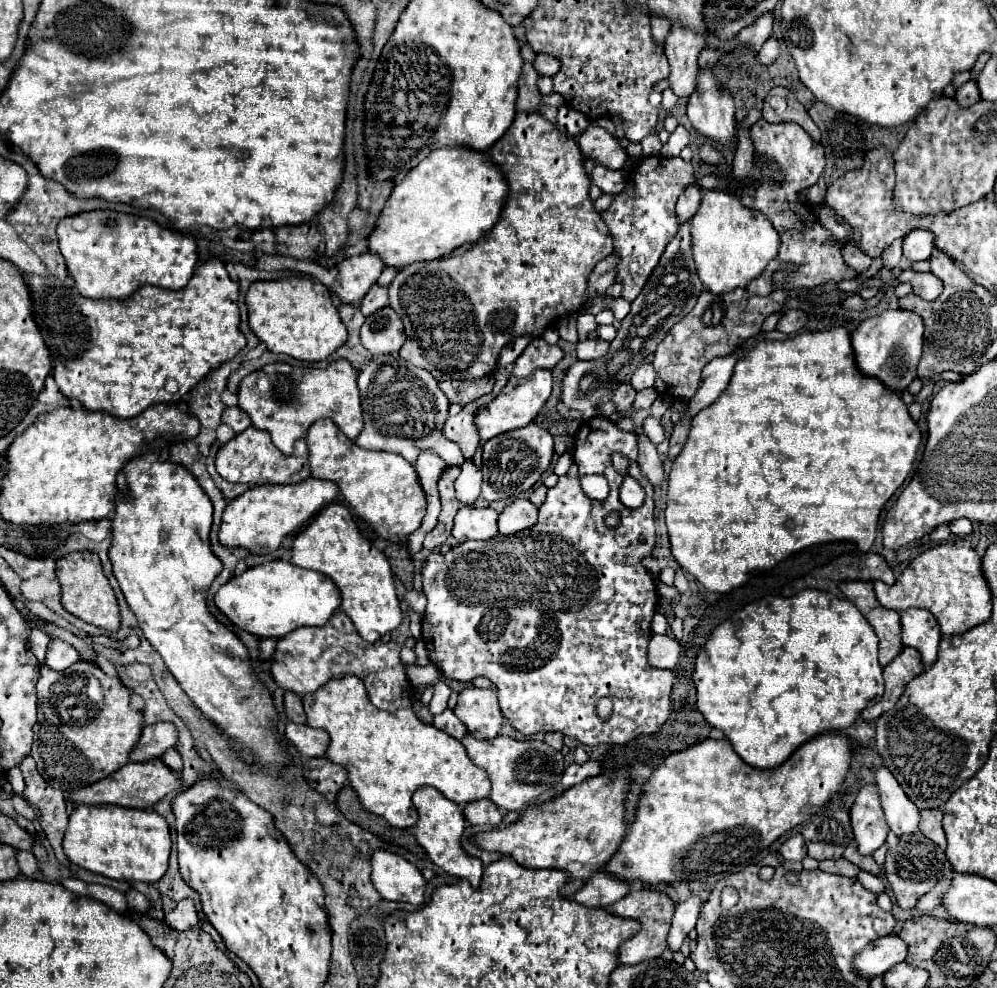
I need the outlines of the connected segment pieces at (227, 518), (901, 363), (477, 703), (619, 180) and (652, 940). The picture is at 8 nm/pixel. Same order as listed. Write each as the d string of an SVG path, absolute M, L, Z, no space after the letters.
M315 477L291 485L257 485L225 507L219 527L219 541L227 547L245 547L251 553L273 553L287 535L315 519L315 515L337 501L337 497L337 483Z
M887 309L877 317L865 319L851 335L857 367L869 375L881 379L893 391L905 391L917 377L915 369L923 353L923 319L907 309Z
M467 687L459 693L457 707L453 709L461 723L465 723L469 735L475 739L493 739L499 735L503 725L503 713L499 707L497 693L491 689Z
M597 165L591 171L593 183L603 191L603 193L621 193L625 189L625 173L621 169L609 169L605 165Z
M641 889L641 891L631 891L627 897L619 899L615 905L611 905L611 911L619 917L629 917L629 919L637 919L641 921L643 929L639 931L639 935L631 937L629 941L625 941L619 947L619 961L625 965L637 965L641 961L647 959L655 959L659 957L665 949L667 949L667 935L671 929L671 919L673 919L673 911L675 911L675 901L663 893L663 891L655 891L655 889Z

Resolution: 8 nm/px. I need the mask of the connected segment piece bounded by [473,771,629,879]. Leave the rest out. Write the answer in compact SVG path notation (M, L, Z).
M615 771L613 775L595 775L539 807L529 807L515 825L479 833L473 841L487 851L511 855L527 869L561 869L573 879L589 879L605 869L625 839L627 793L629 773Z

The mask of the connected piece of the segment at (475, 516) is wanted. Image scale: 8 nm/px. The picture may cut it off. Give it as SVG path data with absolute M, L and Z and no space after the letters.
M461 507L455 515L455 527L453 537L459 543L465 541L489 541L493 539L497 531L497 517L499 513L491 507Z

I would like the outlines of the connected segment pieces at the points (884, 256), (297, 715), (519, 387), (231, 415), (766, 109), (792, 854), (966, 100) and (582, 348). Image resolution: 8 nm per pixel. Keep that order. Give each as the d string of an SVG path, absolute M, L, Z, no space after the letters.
M901 237L901 239L895 239L889 247L885 247L885 251L881 253L881 265L883 265L883 269L895 269L897 265L899 265L899 261L901 261L901 257L903 257L903 253L901 253L901 243L903 243L903 239L905 237Z
M285 693L285 715L293 723L305 723L305 711L303 711L303 701L297 693Z
M535 371L533 375L529 375L525 379L519 379L515 375L509 377L507 385L501 389L501 393L495 397L495 401L487 409L481 409L477 419L475 419L481 441L485 443L487 439L491 439L495 435L501 435L501 433L507 433L511 429L519 429L519 427L529 425L539 415L545 401L549 399L551 383L553 383L551 371Z
M227 407L223 413L223 423L233 427L235 433L243 433L247 427L251 427L249 415L245 411L241 411L241 407Z
M773 87L769 91L769 95L765 97L765 105L763 105L763 117L769 123L795 121L801 127L805 127L805 131L815 141L819 141L819 127L813 123L813 119L805 111L805 107L797 101L795 93L791 89L787 89L787 87Z
M793 835L789 837L783 847L779 849L779 853L787 859L787 861L801 861L805 855L807 855L807 847L805 847L805 841L801 835Z
M971 79L971 81L967 81L963 87L959 87L959 89L957 89L955 99L957 99L957 103L959 103L961 107L971 107L971 105L975 105L975 103L981 99L977 83L975 83L973 79Z
M587 339L577 343L577 357L579 359L599 359L609 351L609 341L605 339Z

